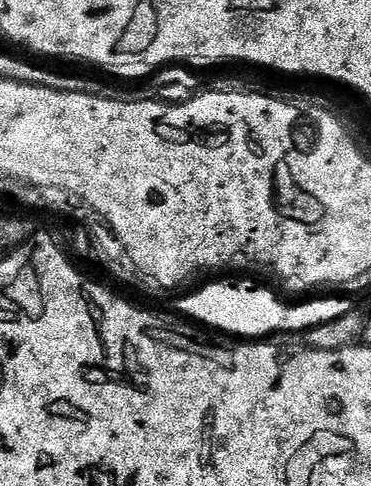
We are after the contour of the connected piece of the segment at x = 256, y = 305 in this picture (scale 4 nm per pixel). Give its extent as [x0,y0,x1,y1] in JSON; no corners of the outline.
[180,282,353,340]

